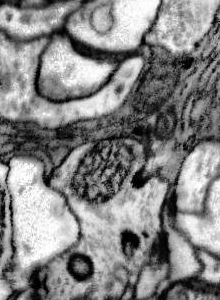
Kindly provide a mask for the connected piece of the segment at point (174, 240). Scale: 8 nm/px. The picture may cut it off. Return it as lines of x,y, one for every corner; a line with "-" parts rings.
168,202
162,210
162,228
166,238
166,250
168,250
168,280
172,284
188,282
198,278
202,272
202,262
198,260
198,250
190,244
190,240
174,226
174,206

